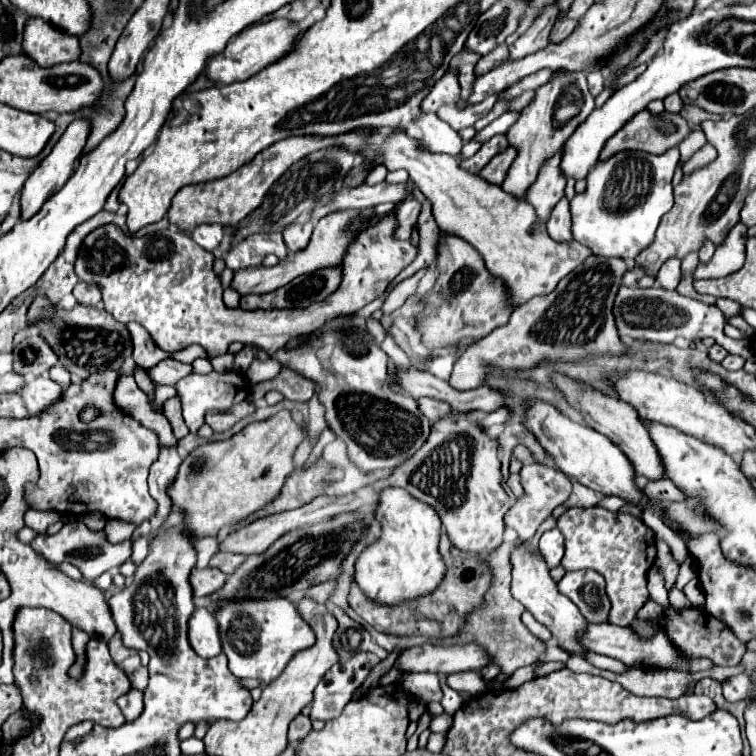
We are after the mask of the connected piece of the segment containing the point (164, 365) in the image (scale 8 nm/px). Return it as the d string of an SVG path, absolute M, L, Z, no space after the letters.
M168 358L168 360L158 362L154 368L150 368L148 374L154 384L176 384L178 380L192 374L192 366Z

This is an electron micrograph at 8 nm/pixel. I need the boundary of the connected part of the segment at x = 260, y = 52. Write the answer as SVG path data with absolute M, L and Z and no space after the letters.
M282 18L250 26L250 28L242 30L240 34L236 34L228 42L228 46L224 48L224 52L214 54L212 58L208 58L208 64L206 64L206 68L204 68L202 74L208 80L212 80L214 84L232 84L232 82L246 80L250 76L254 76L256 72L260 72L262 68L266 68L272 62L272 58L280 58L288 50L292 50L298 34L300 34L300 30L292 22L282 20Z

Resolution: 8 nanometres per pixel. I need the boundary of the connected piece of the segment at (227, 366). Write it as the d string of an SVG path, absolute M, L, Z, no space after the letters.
M222 354L222 356L216 356L216 358L212 358L210 362L212 362L212 366L214 366L214 370L218 370L218 372L224 372L224 370L232 370L232 354Z

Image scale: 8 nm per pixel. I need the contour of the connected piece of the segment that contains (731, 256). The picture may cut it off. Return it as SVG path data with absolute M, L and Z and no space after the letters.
M736 224L728 236L722 240L720 246L716 246L716 252L710 262L698 264L692 272L694 280L700 278L722 278L742 268L744 264L744 242L746 242L746 226Z

